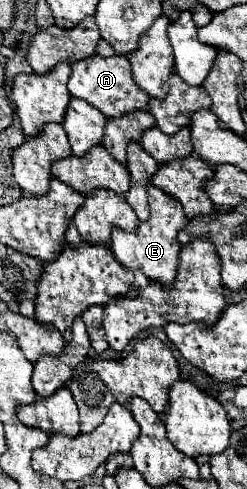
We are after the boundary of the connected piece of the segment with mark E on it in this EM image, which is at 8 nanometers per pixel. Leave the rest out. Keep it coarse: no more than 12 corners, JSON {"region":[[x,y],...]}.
{"region":[[152,183],[150,219],[112,229],[112,253],[128,269],[172,285],[182,205]]}

